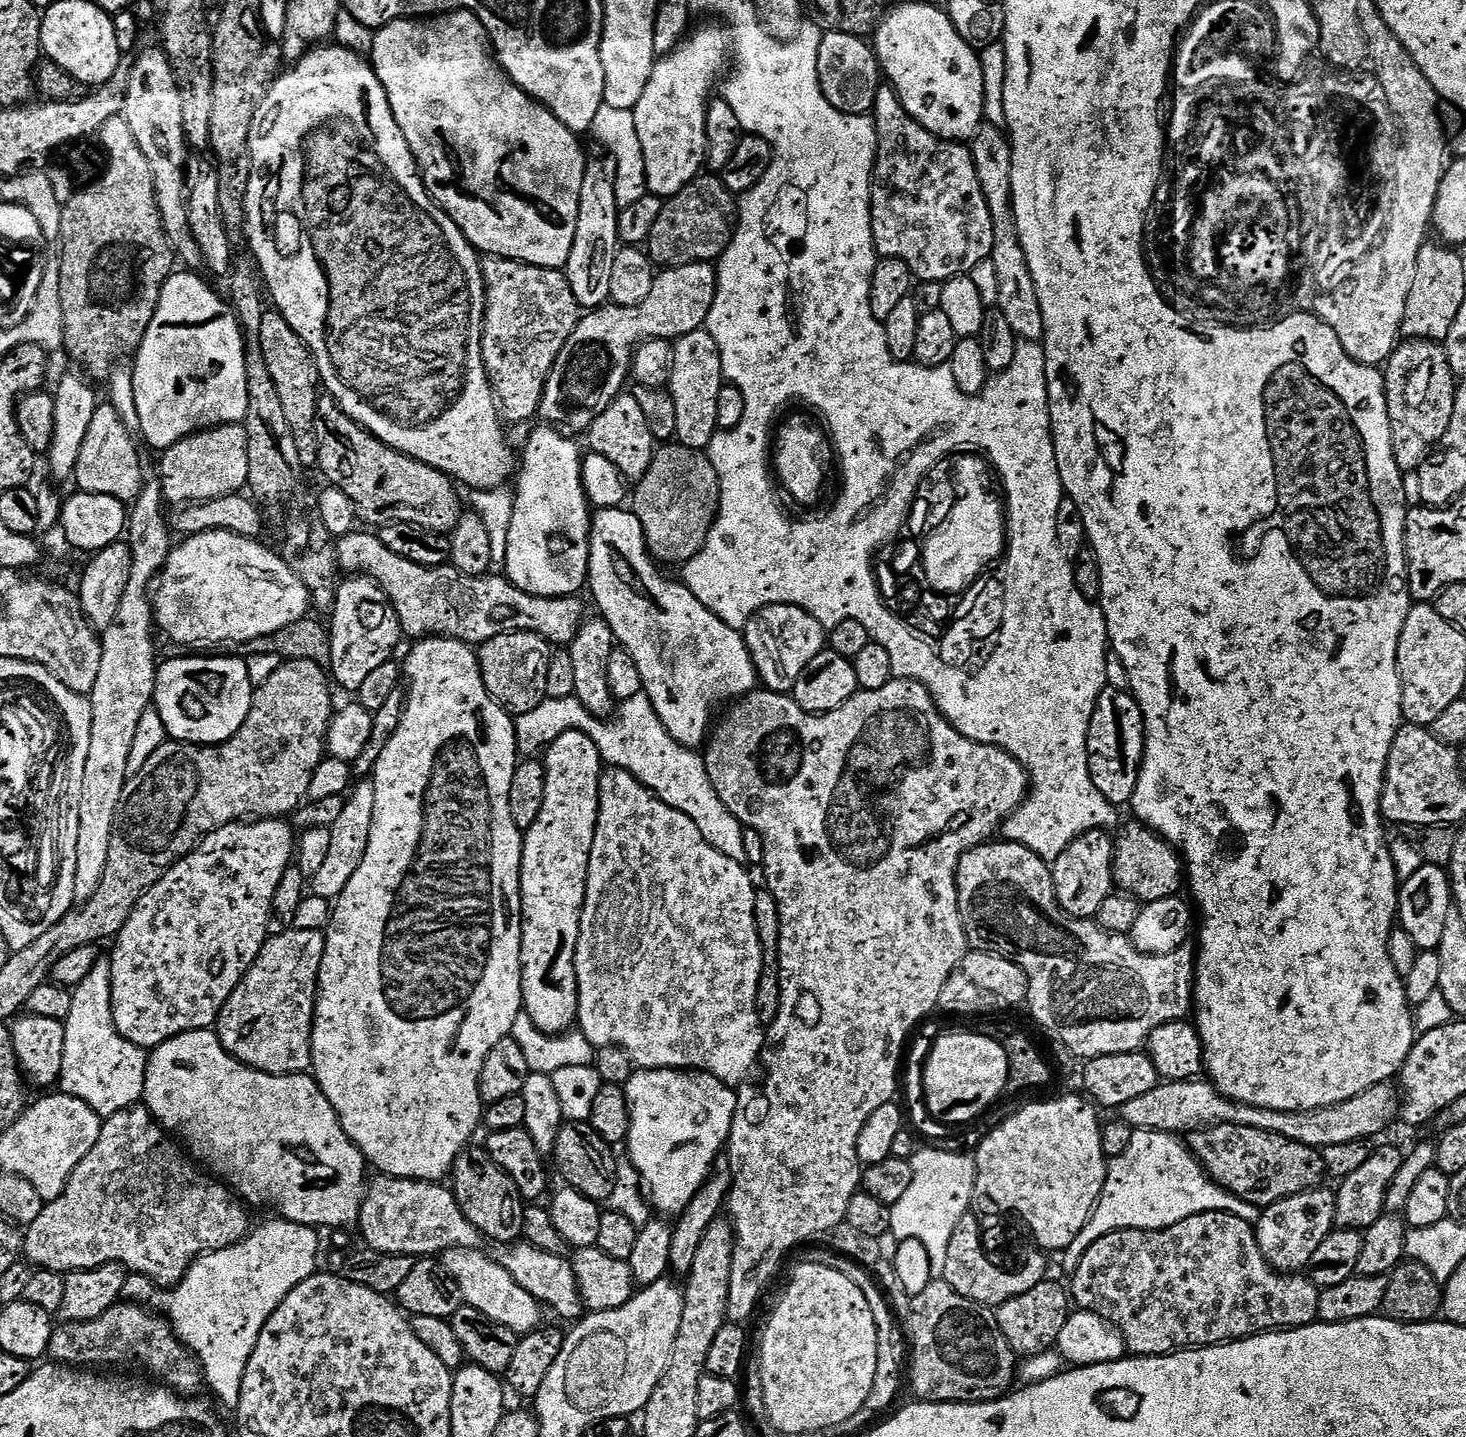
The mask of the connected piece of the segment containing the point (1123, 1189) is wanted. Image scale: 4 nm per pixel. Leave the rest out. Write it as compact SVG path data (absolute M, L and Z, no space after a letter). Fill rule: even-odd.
M1136 1130L1131 1135L1124 1153L1107 1165L1104 1188L1090 1221L1093 1229L1119 1232L1122 1228L1137 1228L1159 1232L1203 1212L1229 1211L1229 1193L1205 1172L1203 1164L1185 1145L1184 1149L1176 1141L1173 1133Z

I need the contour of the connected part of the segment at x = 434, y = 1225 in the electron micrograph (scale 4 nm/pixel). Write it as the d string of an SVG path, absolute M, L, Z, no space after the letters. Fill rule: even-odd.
M377 1175L377 1180L367 1185L364 1205L360 1211L358 1229L373 1252L384 1252L388 1256L412 1256L413 1254L436 1254L439 1248L447 1244L461 1244L464 1250L475 1249L476 1242L481 1241L482 1234L463 1216L451 1187L429 1180L403 1180L397 1176Z

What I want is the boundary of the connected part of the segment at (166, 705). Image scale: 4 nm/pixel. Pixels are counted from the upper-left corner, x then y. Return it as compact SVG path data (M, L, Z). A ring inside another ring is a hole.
M180 656L177 660L168 660L158 668L158 692L160 700L160 720L168 727L169 737L177 738L179 743L189 746L215 746L222 744L238 734L238 730L252 709L254 683L252 672L244 660L235 660L232 656ZM188 680L209 680L209 688L188 688Z

